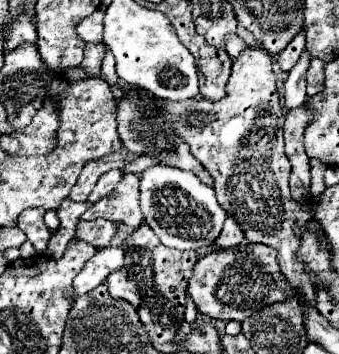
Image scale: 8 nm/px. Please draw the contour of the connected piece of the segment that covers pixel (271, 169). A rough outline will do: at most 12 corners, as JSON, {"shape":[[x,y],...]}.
{"shape":[[247,47],[227,97],[161,101],[247,241],[315,305],[293,225],[271,57]]}

